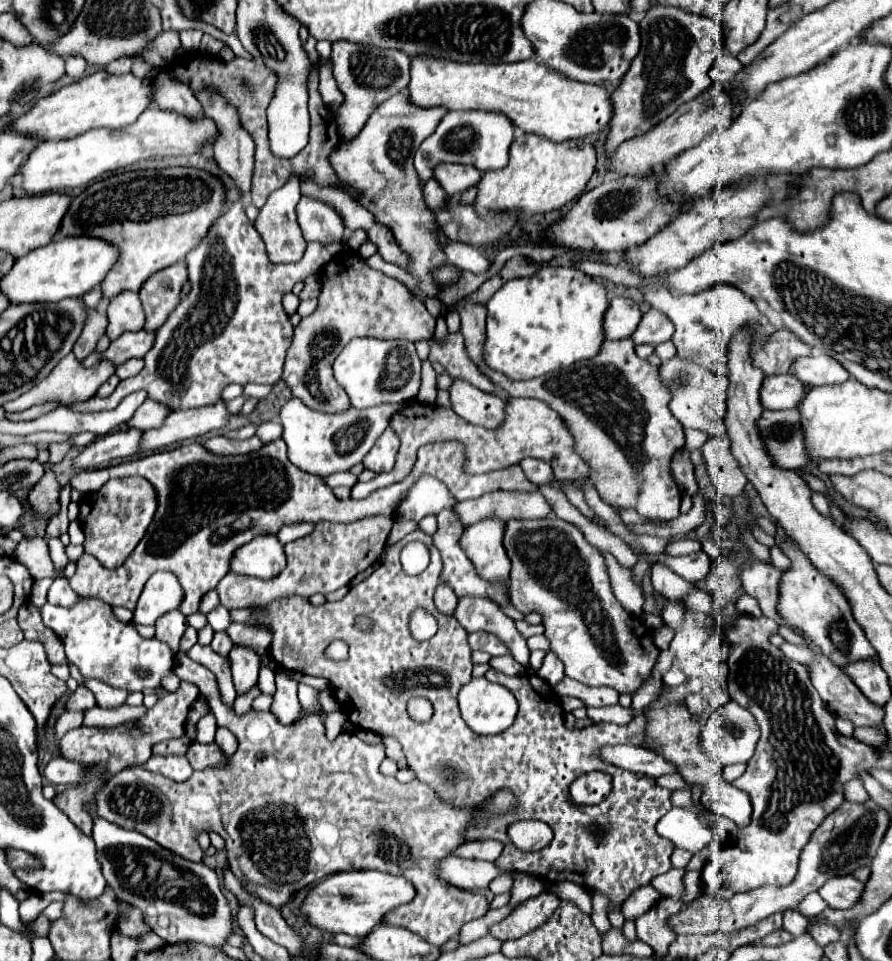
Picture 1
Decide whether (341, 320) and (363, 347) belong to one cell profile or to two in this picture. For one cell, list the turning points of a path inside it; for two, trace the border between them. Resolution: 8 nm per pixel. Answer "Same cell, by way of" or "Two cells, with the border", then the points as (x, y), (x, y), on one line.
Two cells, with the border (352, 407), (349, 395), (335, 380), (332, 369), (333, 362), (343, 351), (343, 348), (356, 337), (378, 338), (379, 340), (401, 339), (415, 343)

